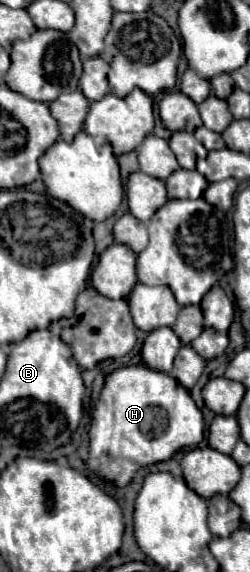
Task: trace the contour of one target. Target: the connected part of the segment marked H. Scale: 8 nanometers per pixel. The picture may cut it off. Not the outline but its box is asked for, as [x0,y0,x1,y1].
[89,365,203,487]

